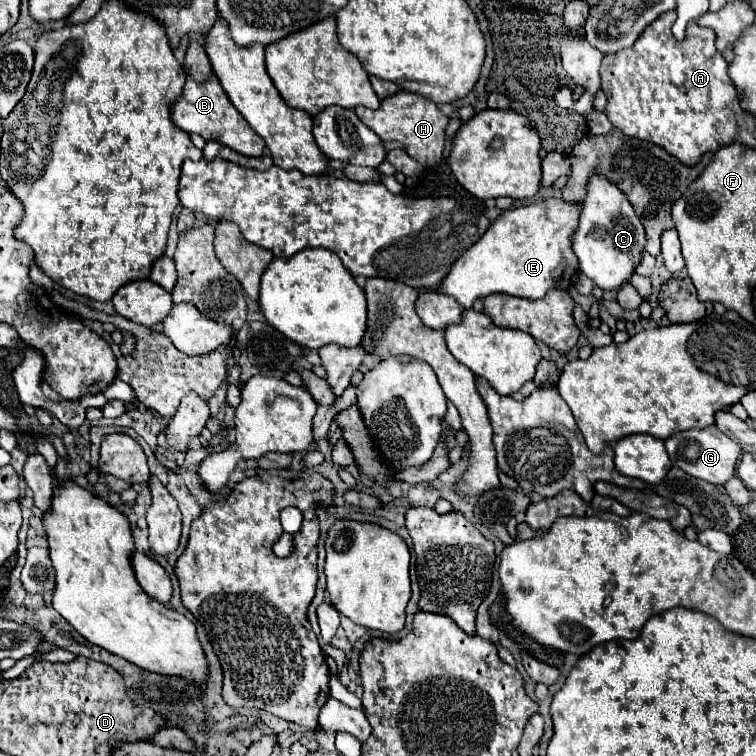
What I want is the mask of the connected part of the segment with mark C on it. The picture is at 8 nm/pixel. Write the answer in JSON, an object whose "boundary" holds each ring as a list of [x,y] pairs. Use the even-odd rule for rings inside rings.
{"boundary":[[[594,174],[590,178],[588,194],[582,200],[580,226],[572,238],[572,246],[580,260],[580,272],[584,272],[602,290],[618,290],[620,286],[628,284],[636,272],[636,266],[640,264],[642,254],[646,252],[642,222],[626,196],[604,176]]]}

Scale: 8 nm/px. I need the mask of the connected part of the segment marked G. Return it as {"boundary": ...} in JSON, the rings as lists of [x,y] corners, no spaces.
{"boundary":[[[708,426],[702,430],[684,430],[684,432],[676,432],[674,436],[670,436],[666,442],[666,450],[668,456],[672,460],[674,466],[682,468],[686,474],[700,478],[700,480],[708,480],[710,484],[724,484],[728,482],[728,478],[734,476],[736,470],[736,462],[740,456],[740,446],[736,442],[732,442],[726,434],[722,434],[716,426]]]}

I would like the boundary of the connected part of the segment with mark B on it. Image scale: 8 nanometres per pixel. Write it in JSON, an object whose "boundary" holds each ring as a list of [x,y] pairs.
{"boundary":[[[192,40],[188,46],[184,68],[188,76],[186,92],[182,92],[182,96],[172,106],[172,120],[176,122],[176,126],[188,134],[200,134],[206,140],[218,140],[244,156],[262,156],[266,146],[264,140],[248,126],[248,122],[244,122],[244,116],[228,102],[220,80],[212,74],[212,66],[204,48],[196,40]]]}

